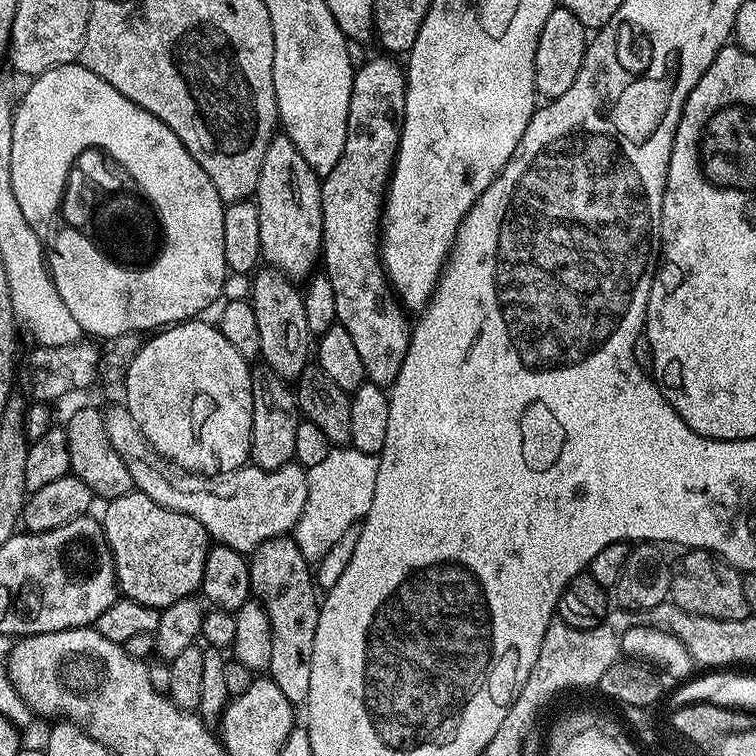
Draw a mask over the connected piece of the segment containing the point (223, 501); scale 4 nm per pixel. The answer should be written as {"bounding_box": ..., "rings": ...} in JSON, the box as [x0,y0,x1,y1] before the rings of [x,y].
{"bounding_box":[103,402,307,554],"rings":[[[117,402],[113,408],[105,407],[103,413],[106,436],[110,438],[114,450],[118,450],[118,458],[126,462],[126,470],[130,470],[133,489],[146,494],[146,498],[158,502],[158,506],[166,510],[174,510],[178,514],[190,514],[190,518],[202,522],[202,526],[215,543],[251,554],[258,546],[262,546],[262,542],[287,536],[293,531],[307,498],[307,474],[299,464],[293,462],[269,472],[255,466],[245,466],[233,472],[222,472],[219,476],[202,476],[198,472],[187,472],[185,468],[179,468],[177,464],[169,462],[161,452],[154,450],[154,446],[146,438],[146,434],[142,434],[138,422],[134,422],[130,410],[123,403]]]}

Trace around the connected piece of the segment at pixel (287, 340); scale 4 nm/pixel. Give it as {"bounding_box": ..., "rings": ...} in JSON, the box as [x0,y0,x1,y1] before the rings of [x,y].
{"bounding_box":[250,266,313,382],"rings":[[[264,266],[251,277],[252,296],[250,303],[254,319],[258,321],[259,359],[274,370],[283,380],[295,382],[310,364],[310,349],[313,337],[308,337],[308,312],[295,283],[283,272],[271,266]]]}

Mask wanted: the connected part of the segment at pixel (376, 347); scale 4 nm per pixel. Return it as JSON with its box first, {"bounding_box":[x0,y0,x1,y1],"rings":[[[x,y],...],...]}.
{"bounding_box":[320,54,410,390],"rings":[[[379,54],[373,60],[368,60],[364,65],[355,69],[352,78],[352,93],[350,94],[350,114],[348,115],[348,133],[346,134],[346,146],[342,146],[342,158],[338,158],[338,166],[330,170],[330,174],[323,177],[320,186],[320,201],[322,202],[322,272],[328,275],[328,284],[332,287],[332,304],[336,307],[335,319],[350,334],[350,339],[354,342],[354,347],[358,349],[358,355],[362,357],[362,366],[367,383],[377,384],[385,390],[391,389],[393,382],[398,378],[398,370],[402,370],[402,362],[406,358],[408,349],[408,337],[410,335],[410,320],[396,293],[392,291],[392,286],[388,282],[388,275],[384,273],[384,266],[380,262],[380,221],[384,211],[384,193],[388,183],[388,177],[392,175],[392,161],[396,158],[396,151],[400,145],[400,125],[404,123],[404,103],[406,102],[406,72],[399,59],[388,54]]]}

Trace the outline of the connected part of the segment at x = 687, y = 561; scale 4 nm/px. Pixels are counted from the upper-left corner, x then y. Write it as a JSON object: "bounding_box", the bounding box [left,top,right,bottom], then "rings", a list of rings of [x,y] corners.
{"bounding_box":[668,550,753,620],"rings":[[[688,550],[680,561],[671,565],[672,577],[668,591],[671,603],[695,616],[718,618],[719,620],[741,620],[753,615],[746,602],[744,576],[739,568],[703,550]]]}

